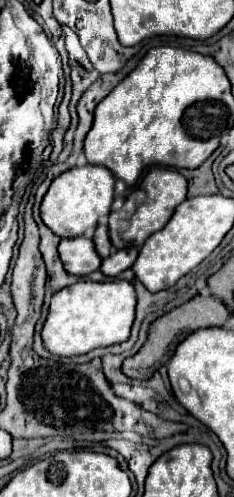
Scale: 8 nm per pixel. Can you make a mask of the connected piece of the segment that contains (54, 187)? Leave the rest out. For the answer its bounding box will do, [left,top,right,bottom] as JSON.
[39,164,115,238]

